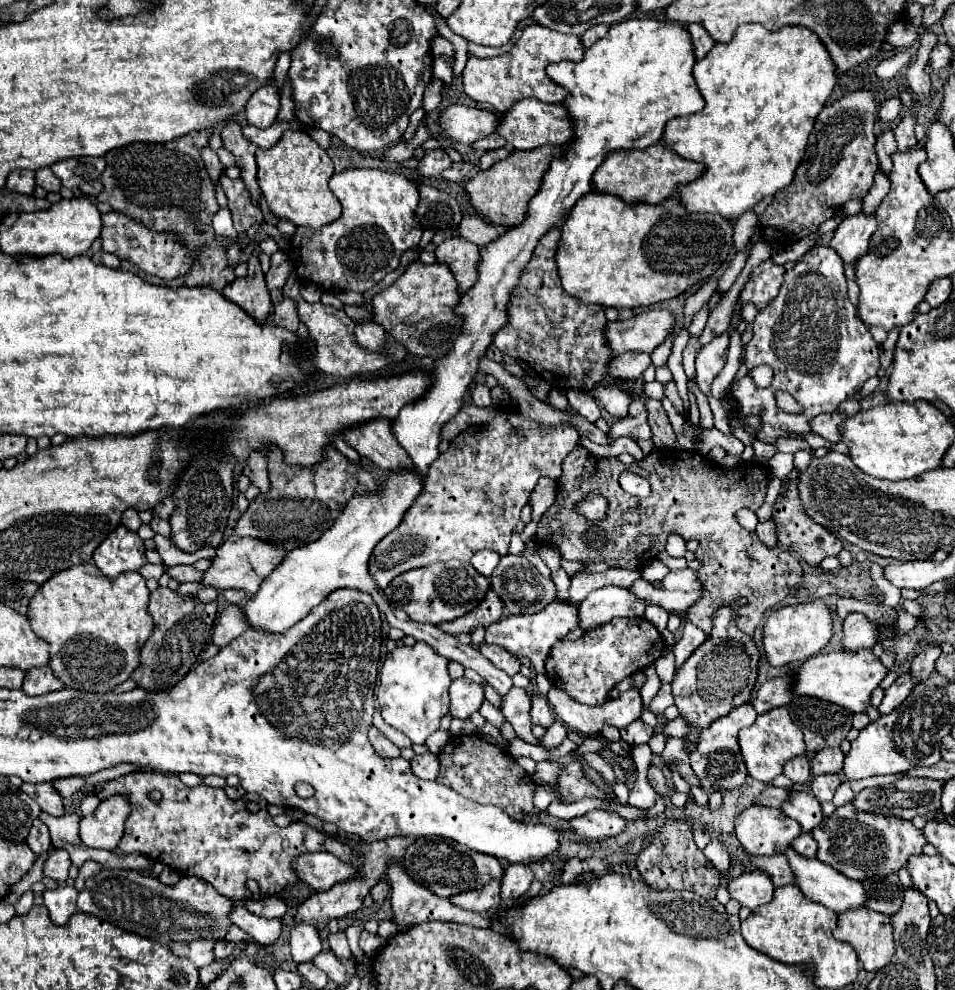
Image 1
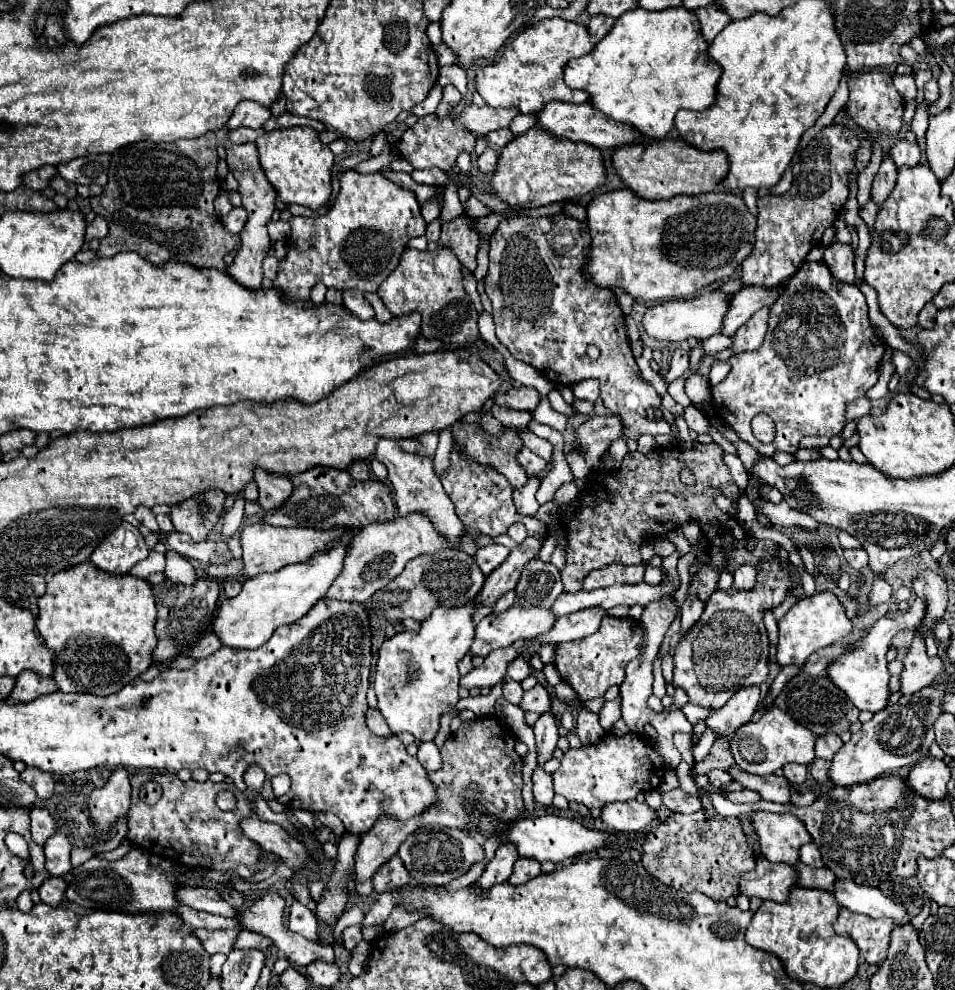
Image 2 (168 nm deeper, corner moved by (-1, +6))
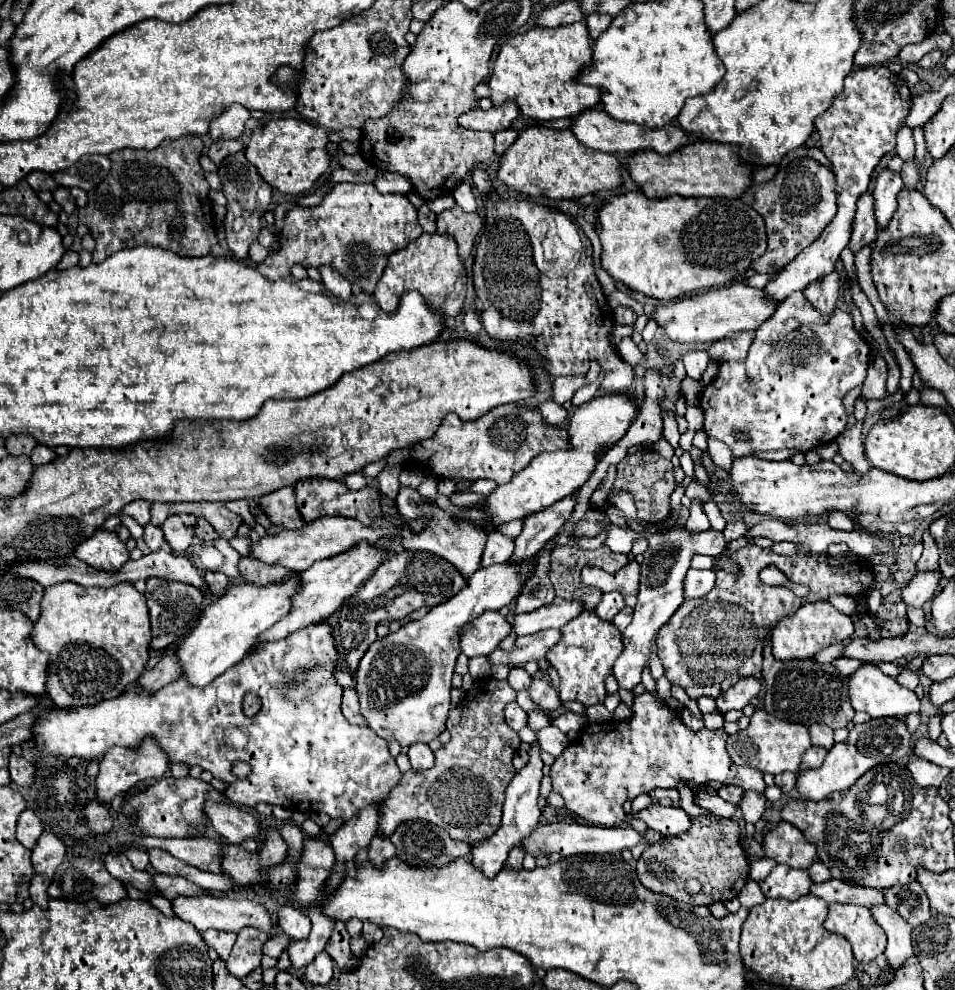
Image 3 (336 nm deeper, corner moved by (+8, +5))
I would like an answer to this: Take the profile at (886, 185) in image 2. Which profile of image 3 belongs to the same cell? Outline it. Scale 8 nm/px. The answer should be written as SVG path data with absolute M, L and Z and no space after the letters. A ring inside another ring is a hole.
M870 191L868 195L864 195L858 201L858 211L856 211L856 219L854 219L854 229L852 229L852 237L850 237L850 251L858 253L862 247L872 245L876 241L876 223L874 223L874 199L870 199Z

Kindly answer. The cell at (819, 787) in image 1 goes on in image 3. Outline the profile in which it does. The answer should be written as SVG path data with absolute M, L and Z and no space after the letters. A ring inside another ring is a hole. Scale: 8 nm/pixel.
M812 745L812 747L806 751L800 769L816 769L816 767L820 767L822 761L824 761L824 757L826 757L826 753L828 753L828 749Z

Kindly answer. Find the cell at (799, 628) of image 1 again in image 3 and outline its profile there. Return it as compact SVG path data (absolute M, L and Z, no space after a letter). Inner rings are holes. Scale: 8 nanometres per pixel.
M828 601L826 603L806 603L794 615L786 617L782 623L778 623L778 627L774 627L774 631L772 631L772 655L780 661L808 659L832 643L848 641L852 637L852 633L854 633L852 619L848 615L840 613Z

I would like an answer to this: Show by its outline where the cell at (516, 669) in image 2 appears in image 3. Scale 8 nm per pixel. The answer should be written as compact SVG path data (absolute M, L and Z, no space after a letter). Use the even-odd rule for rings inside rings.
M514 667L514 669L510 671L510 675L508 675L508 683L510 683L510 687L512 687L514 691L528 691L528 687L530 687L530 683L532 683L532 677L530 677L524 669Z

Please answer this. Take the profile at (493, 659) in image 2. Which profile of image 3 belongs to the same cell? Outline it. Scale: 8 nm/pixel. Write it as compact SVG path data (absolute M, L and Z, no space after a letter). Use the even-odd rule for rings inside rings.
M546 629L546 631L540 631L538 635L516 639L516 645L514 645L512 651L496 649L488 657L490 657L490 661L494 665L498 665L498 663L510 663L512 667L516 667L516 665L522 665L526 661L544 659L546 653L548 653L548 649L554 643L558 643L558 639L560 639L560 631L558 629Z

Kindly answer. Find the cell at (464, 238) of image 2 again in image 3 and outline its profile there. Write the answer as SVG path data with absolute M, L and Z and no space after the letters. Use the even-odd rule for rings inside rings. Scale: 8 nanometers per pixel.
M458 205L438 215L438 233L450 233L458 243L458 255L466 261L472 255L476 235L482 229L482 219L478 213L466 213Z

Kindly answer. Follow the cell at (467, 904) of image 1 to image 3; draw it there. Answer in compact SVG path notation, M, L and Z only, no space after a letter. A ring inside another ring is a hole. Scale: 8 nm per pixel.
M534 743L532 749L530 749L530 763L514 775L514 779L510 781L510 785L506 789L506 801L502 805L502 825L500 825L500 829L490 839L484 839L482 843L476 843L472 847L472 853L470 853L472 855L472 865L478 867L486 877L494 877L494 873L498 873L504 867L510 847L514 847L516 843L522 843L522 839L528 839L528 835L540 823L542 811L538 807L538 795L540 795L542 765L544 763L540 759L540 747L538 747L538 743Z

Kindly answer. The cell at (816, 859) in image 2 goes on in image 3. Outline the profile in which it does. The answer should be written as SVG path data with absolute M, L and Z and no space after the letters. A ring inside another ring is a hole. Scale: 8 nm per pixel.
M818 861L818 863L812 863L812 867L808 867L808 873L810 873L810 877L812 877L816 883L824 883L824 881L832 879L828 867L826 867L824 863L820 863L820 861Z

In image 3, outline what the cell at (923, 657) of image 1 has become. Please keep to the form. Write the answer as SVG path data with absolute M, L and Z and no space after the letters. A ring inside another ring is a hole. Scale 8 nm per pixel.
M928 529L922 533L922 545L924 545L924 553L918 559L918 571L938 569L938 545Z

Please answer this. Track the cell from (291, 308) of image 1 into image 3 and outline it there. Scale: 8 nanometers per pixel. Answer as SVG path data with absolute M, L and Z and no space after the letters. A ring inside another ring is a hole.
M338 183L320 205L294 207L284 215L284 231L278 235L280 251L270 253L256 269L266 279L280 279L296 263L304 267L332 263L352 285L372 293L382 277L388 255L420 235L422 227L416 209L406 195L382 195L370 183Z

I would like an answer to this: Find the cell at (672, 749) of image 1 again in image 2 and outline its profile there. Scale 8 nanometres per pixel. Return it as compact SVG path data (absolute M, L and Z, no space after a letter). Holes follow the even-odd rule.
M711 770L711 772L707 772L707 778L709 778L711 786L715 786L715 788L721 788L723 784L731 782L731 774L727 774L725 770Z

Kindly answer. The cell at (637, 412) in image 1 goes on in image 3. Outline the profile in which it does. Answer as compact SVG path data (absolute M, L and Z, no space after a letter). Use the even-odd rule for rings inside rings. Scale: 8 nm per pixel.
M524 403L500 405L476 421L462 421L456 415L448 415L442 427L428 441L394 451L386 457L386 467L378 473L378 489L388 499L396 499L400 483L392 483L392 473L400 473L400 467L406 463L406 459L422 463L440 479L492 479L502 485L522 471L522 467L526 467L526 463L530 463L530 459L536 455L566 447L570 447L568 431L558 425L548 425L538 407L528 407Z

